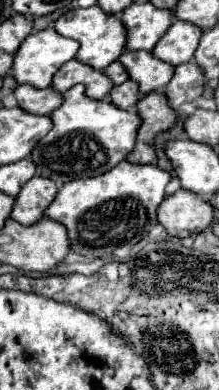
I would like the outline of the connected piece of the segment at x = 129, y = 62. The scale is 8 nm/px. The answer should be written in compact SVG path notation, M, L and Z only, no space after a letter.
M125 52L119 62L125 66L129 80L137 82L141 94L161 92L173 78L173 66L161 62L151 52Z

